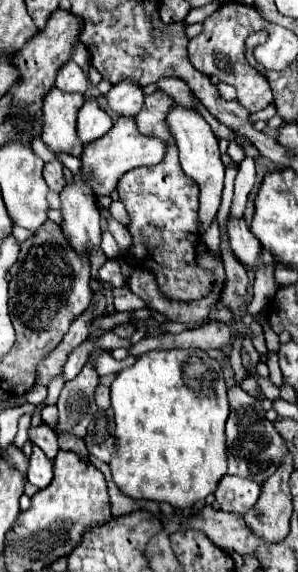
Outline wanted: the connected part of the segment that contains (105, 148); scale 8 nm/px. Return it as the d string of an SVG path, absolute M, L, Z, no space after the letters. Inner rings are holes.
M119 118L105 136L85 144L81 162L83 162L83 166L93 170L91 186L97 196L103 196L103 194L111 194L117 188L117 182L125 172L139 168L139 166L159 164L165 156L165 150L167 150L167 146L163 140L153 138L153 136L145 136L139 132L135 118Z

